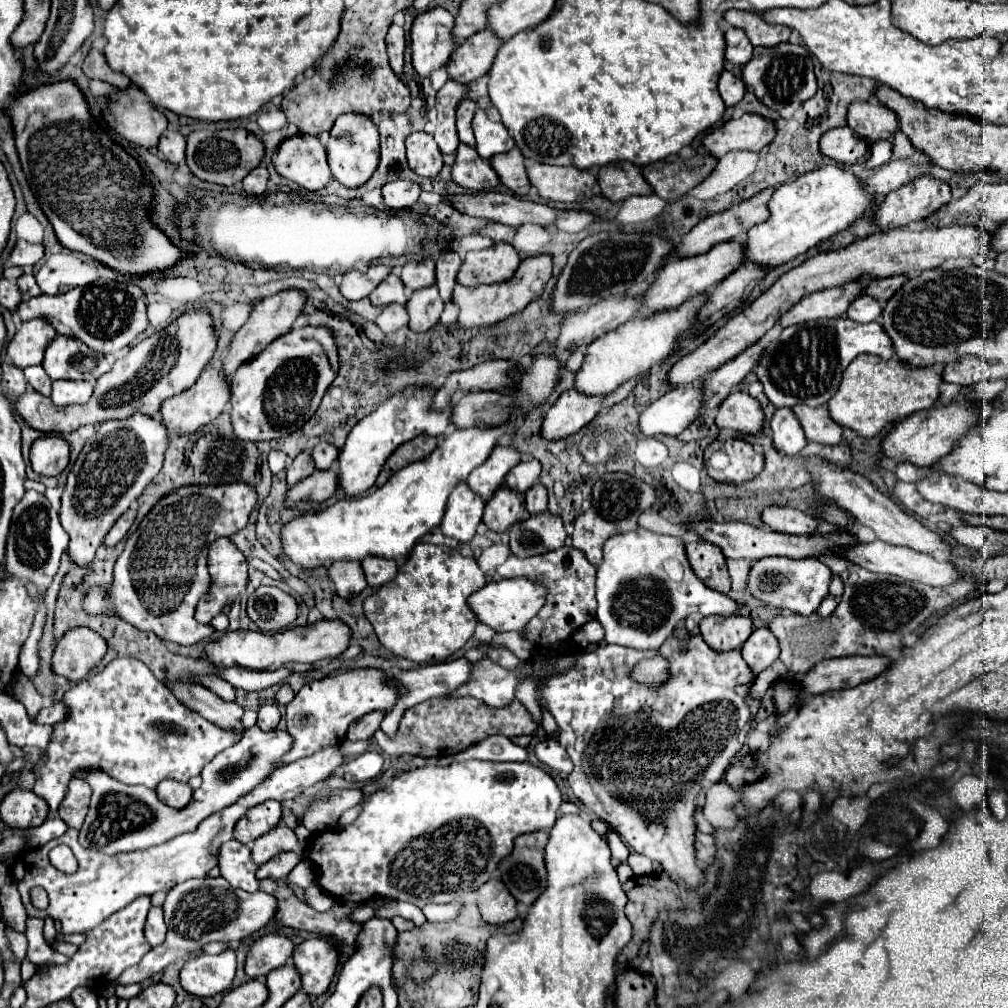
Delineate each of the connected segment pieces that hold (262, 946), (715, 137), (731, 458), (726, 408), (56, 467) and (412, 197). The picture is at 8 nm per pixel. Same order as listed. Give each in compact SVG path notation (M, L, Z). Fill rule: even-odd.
M265 934L255 940L245 960L245 974L249 978L267 976L271 970L283 966L293 954L293 942L279 934Z
M743 114L741 118L731 118L721 128L705 136L703 146L715 158L725 156L731 150L761 152L775 138L775 122L759 114Z
M715 440L705 448L705 470L715 482L741 484L753 480L763 470L763 456L745 440ZM713 464L717 464L717 468Z
M733 392L721 402L721 410L715 418L719 428L729 428L739 434L763 432L763 406L747 392Z
M57 434L41 436L31 446L31 468L41 476L59 476L69 464L71 448Z
M395 180L383 186L385 206L391 210L403 210L417 204L421 194L421 186L411 180Z

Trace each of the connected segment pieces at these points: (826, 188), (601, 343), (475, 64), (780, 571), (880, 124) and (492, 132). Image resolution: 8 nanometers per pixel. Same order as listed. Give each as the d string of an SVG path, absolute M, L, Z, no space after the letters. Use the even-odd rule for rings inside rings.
M821 166L799 176L793 182L779 186L773 192L767 204L767 222L761 222L759 226L747 230L743 258L757 264L759 268L777 268L831 238L833 234L845 230L855 218L859 218L867 210L873 210L875 206L877 202L873 200L873 196L865 192L865 186L851 172L837 166Z
M699 294L695 298L689 298L685 306L679 306L677 310L659 312L651 318L631 318L617 330L611 330L609 334L591 342L591 346L585 348L585 362L575 376L575 388L593 396L609 394L619 388L621 382L627 382L629 378L661 364L671 354L677 338L685 334L689 326L695 326L695 312L705 304L705 300L707 294Z
M481 30L467 38L451 56L451 62L447 64L447 72L451 80L457 82L473 82L479 76L487 74L493 66L495 54L501 48L501 38L493 34L493 30Z
M761 558L755 560L751 570L749 570L749 582L747 590L751 592L753 598L781 610L791 610L801 616L813 614L825 594L829 592L829 582L831 582L831 570L819 560L819 558L803 558L803 560L791 560L791 558Z
M853 102L849 106L847 122L849 128L853 128L857 134L861 134L861 138L869 142L877 142L885 138L891 140L899 130L897 116L891 110L869 102Z
M485 110L475 112L473 130L477 138L475 150L479 152L481 158L491 158L493 154L499 154L499 152L509 152L515 146L507 128L501 122L489 120Z

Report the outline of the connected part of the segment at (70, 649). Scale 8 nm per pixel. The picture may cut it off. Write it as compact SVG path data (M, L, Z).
M71 628L53 652L53 672L67 680L83 680L105 656L107 642L91 628Z

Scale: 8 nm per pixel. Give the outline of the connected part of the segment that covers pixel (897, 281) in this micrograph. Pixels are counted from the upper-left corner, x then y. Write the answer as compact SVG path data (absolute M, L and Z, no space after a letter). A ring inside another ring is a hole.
M893 276L893 278L875 278L867 284L863 294L869 294L881 302L887 302L903 284L905 284L907 276Z

